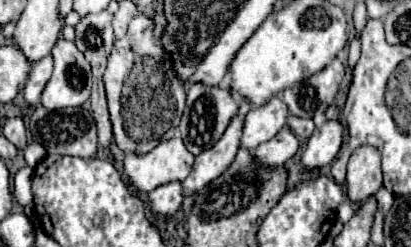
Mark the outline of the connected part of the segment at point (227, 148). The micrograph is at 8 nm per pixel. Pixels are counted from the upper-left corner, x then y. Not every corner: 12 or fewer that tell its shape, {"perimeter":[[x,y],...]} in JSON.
{"perimeter":[[241,100],[219,142],[195,156],[183,192],[193,194],[233,162],[243,134]]}

